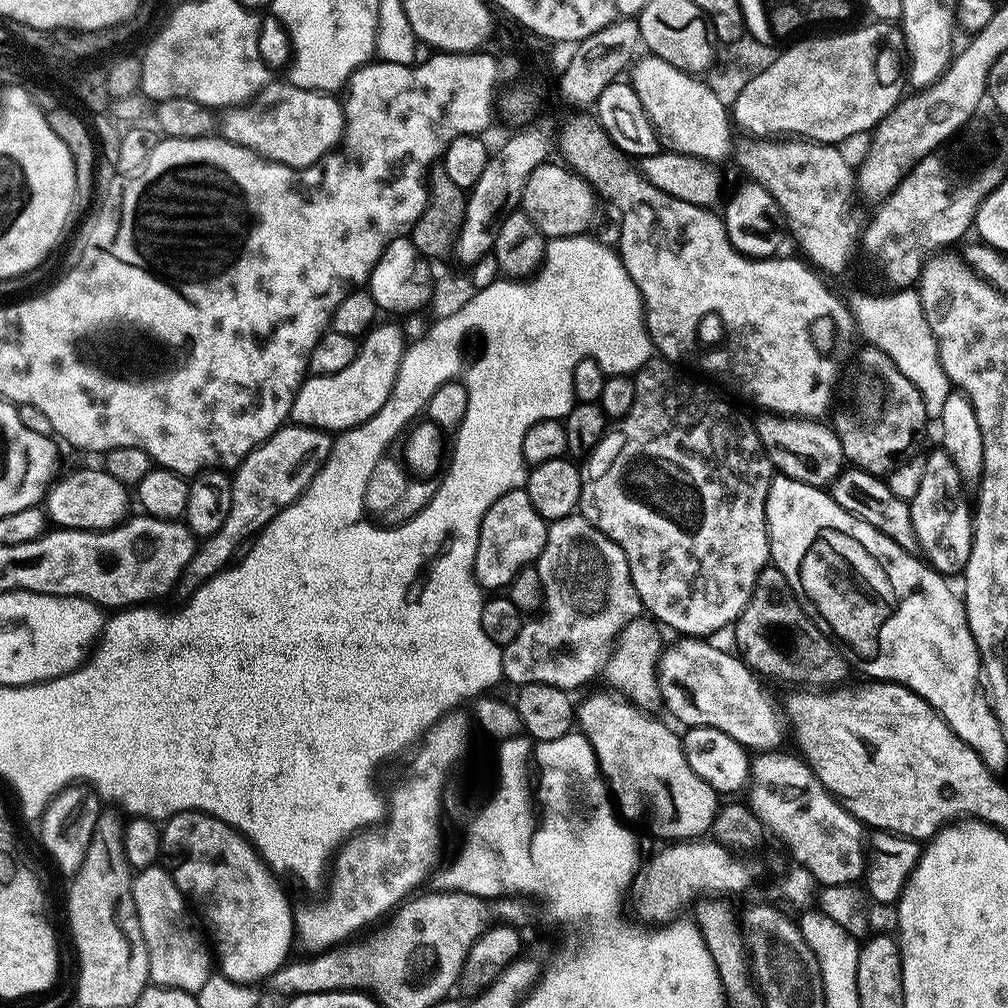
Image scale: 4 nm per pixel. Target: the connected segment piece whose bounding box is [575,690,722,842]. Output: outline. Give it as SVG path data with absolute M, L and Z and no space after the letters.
M603 691L604 692L602 693L596 693L594 696L586 697L582 702L579 701L578 707L575 709L575 719L578 721L579 731L592 744L596 760L600 764L600 774L606 781L607 791L614 797L614 804L618 809L619 815L628 822L640 820L643 816L648 816L648 824L652 827L653 834L661 836L661 838L664 839L664 842L683 842L685 840L695 840L697 838L707 837L712 831L712 823L714 822L716 813L720 811L722 804L721 801L716 801L719 800L718 793L716 793L706 781L702 778L698 778L698 774L694 774L694 770L690 770L690 762L686 762L683 739L681 739L679 735L675 736L662 721L656 720L660 718L645 712L642 708L637 708L635 704L631 704L629 700L624 699L624 697L619 694L615 694L613 691Z

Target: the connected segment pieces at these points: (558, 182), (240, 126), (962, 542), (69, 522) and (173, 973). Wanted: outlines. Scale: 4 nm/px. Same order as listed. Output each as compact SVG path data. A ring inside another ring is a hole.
M552 163L539 164L534 174L530 174L522 197L522 211L532 219L534 226L538 226L538 230L545 237L578 236L587 233L588 223L596 212L596 204L598 205L592 185L587 184L577 172L573 172L563 163Z
M269 82L247 103L223 109L218 120L218 132L223 139L234 142L238 146L246 146L268 160L291 168L308 168L343 141L345 123L343 103L335 95L306 90L287 82L281 82L281 84Z
M936 450L924 469L924 477L918 486L916 499L911 501L912 525L916 531L916 542L923 559L937 572L963 573L964 563L970 558L972 549L973 513L970 504L964 501L965 485L956 474L954 462L948 460L943 450Z
M103 467L80 468L69 476L57 479L48 489L46 515L57 529L77 528L83 532L101 532L129 519L130 492L118 478L110 478Z
M164 866L141 868L132 877L132 893L134 894L134 910L138 914L138 926L142 926L142 938L146 942L148 955L148 979L153 985L162 988L173 988L183 992L197 994L205 986L214 973L214 956L210 951L207 939L200 937L198 929L192 925L188 917L190 904L183 892L178 890L171 871Z

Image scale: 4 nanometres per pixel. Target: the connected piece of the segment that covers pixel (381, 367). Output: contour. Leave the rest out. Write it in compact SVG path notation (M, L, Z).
M377 323L359 341L354 362L338 374L325 376L309 375L304 385L298 390L292 407L291 423L300 424L303 428L320 428L329 434L339 434L366 422L390 398L390 390L398 378L398 366L402 358L406 339L396 324Z

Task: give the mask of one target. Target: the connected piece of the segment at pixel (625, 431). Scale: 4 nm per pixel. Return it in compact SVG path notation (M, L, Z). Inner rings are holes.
M653 358L644 363L640 371L635 373L636 381L636 401L630 410L630 414L626 414L620 420L615 421L609 427L608 431L598 442L598 446L594 446L594 450L589 452L582 464L582 490L580 491L580 499L582 501L582 515L592 523L598 530L602 530L602 534L606 534L606 538L610 538L622 550L622 554L626 554L626 562L630 566L630 578L634 582L634 590L638 590L638 598L641 605L646 609L647 615L651 619L659 622L665 629L673 628L674 631L680 632L684 638L712 638L715 632L720 632L724 627L735 625L736 620L742 614L742 610L746 606L746 602L750 598L750 594L754 590L754 582L758 582L758 574L766 567L769 567L770 557L768 554L768 523L766 522L766 498L770 494L770 482L774 475L771 458L765 454L764 447L760 445L760 439L756 433L755 423L751 419L747 420L742 413L736 408L731 408L722 397L716 392L711 392L704 384L699 384L696 380L691 380L688 376L683 376L679 372L681 369L677 367L673 361L663 358Z

